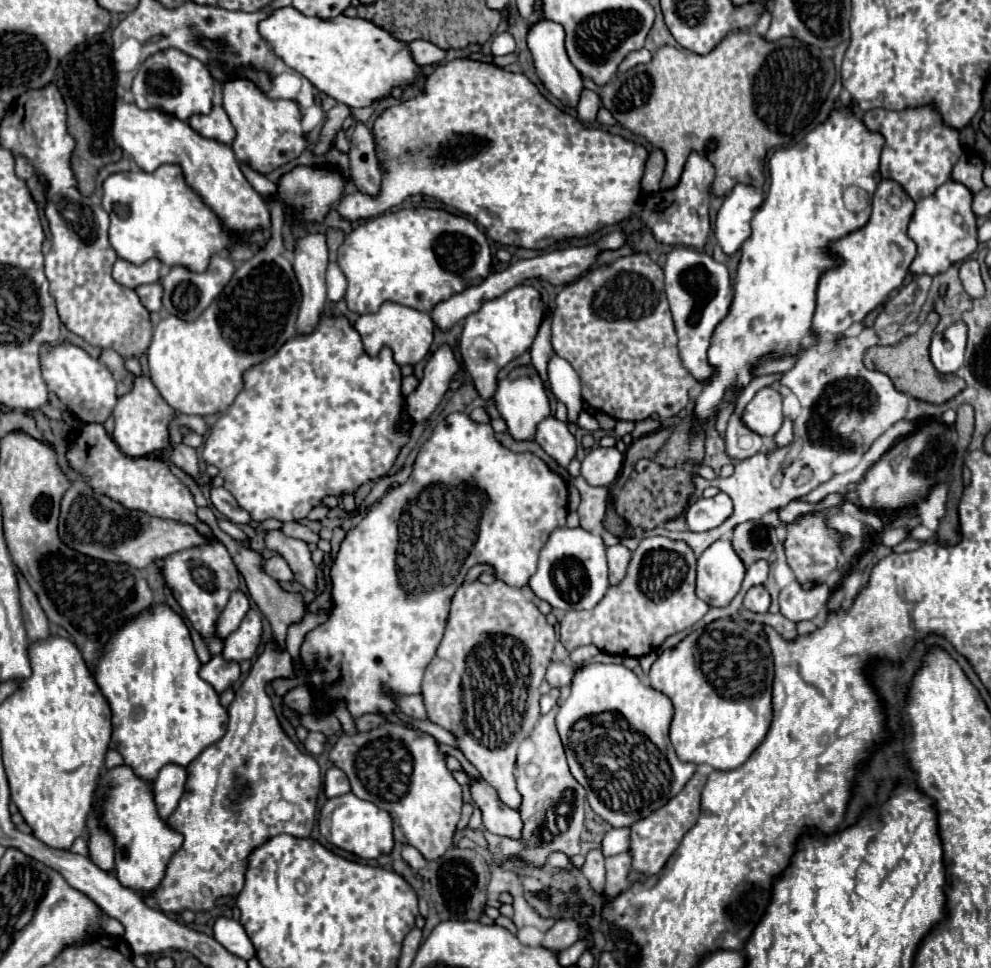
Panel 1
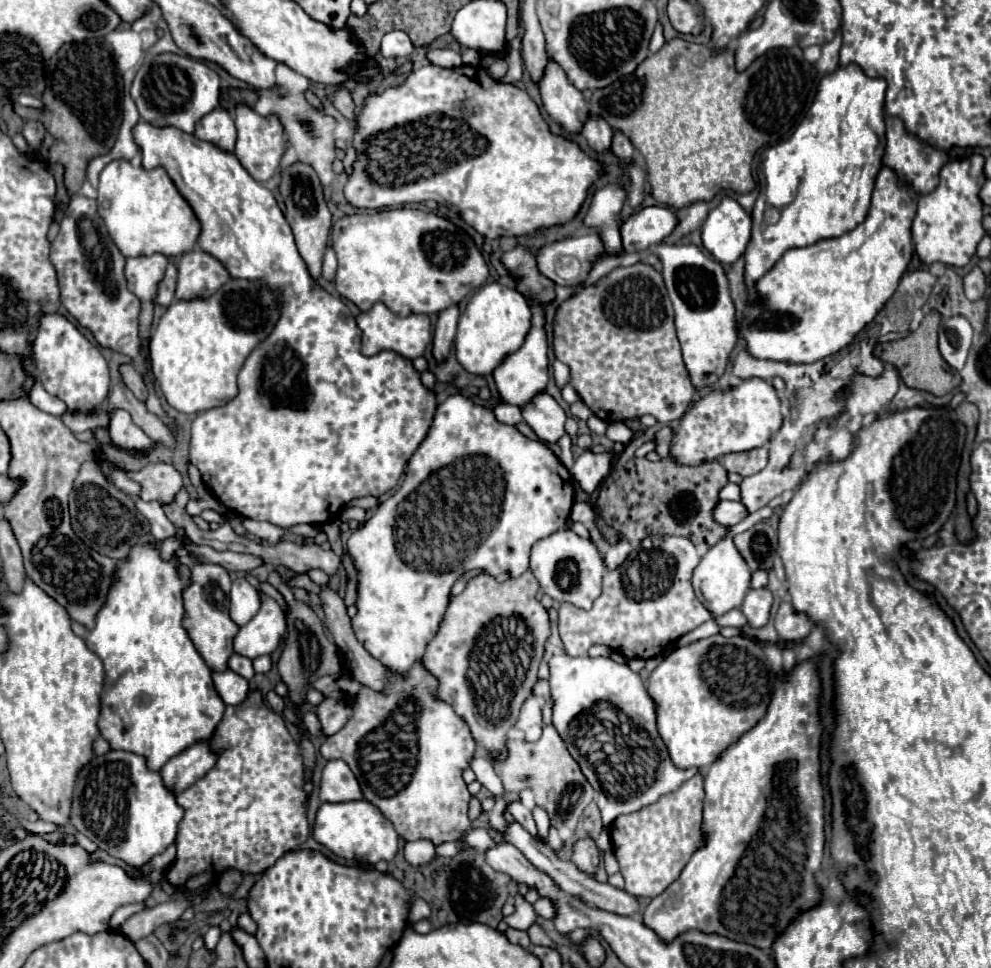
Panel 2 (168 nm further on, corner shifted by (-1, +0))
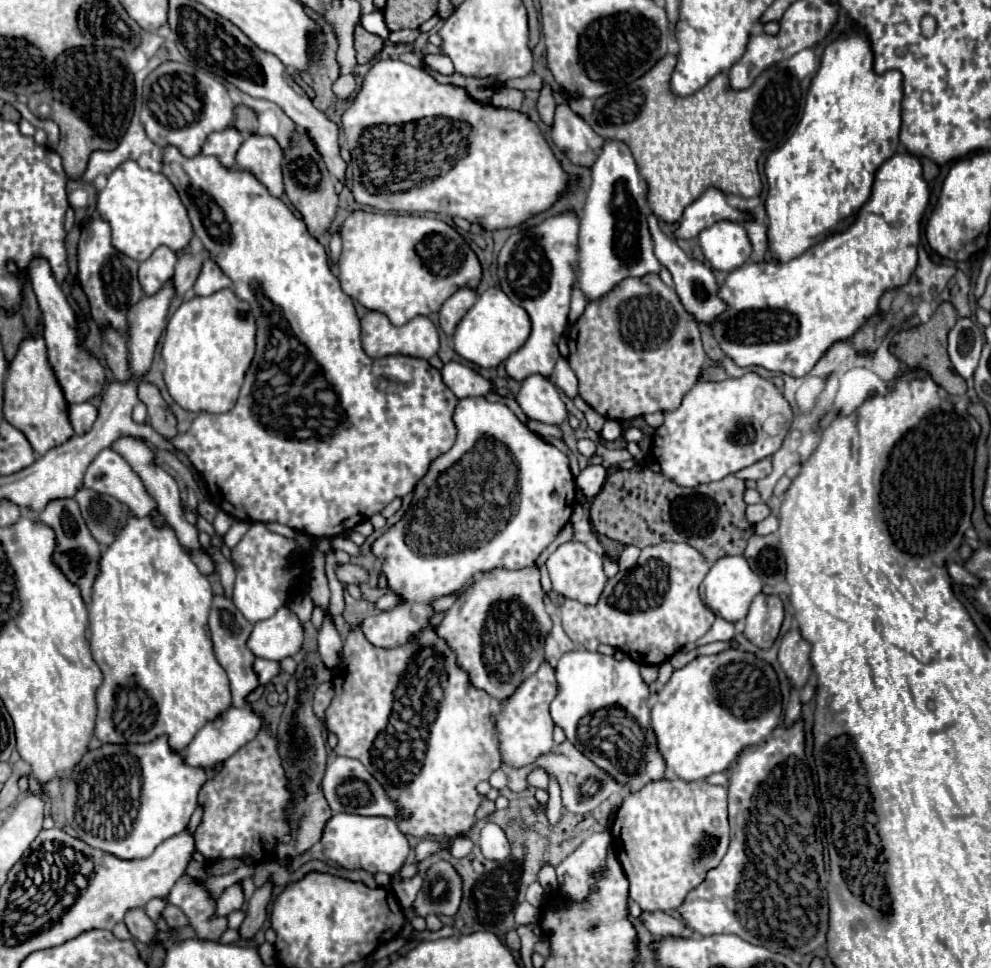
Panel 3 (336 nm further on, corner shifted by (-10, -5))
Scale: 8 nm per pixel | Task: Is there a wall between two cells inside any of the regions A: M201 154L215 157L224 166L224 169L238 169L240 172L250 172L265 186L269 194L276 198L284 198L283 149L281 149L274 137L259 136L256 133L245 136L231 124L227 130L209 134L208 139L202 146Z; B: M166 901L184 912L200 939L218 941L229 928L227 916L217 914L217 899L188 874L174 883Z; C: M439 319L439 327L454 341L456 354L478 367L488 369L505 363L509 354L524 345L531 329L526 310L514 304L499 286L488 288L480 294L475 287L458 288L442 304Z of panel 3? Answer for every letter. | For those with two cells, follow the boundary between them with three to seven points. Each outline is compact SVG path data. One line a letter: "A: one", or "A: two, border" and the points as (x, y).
A: two, border (246, 136), (235, 153), (235, 168)
B: one
C: two, border (479, 294), (475, 302), (455, 325), (451, 337)

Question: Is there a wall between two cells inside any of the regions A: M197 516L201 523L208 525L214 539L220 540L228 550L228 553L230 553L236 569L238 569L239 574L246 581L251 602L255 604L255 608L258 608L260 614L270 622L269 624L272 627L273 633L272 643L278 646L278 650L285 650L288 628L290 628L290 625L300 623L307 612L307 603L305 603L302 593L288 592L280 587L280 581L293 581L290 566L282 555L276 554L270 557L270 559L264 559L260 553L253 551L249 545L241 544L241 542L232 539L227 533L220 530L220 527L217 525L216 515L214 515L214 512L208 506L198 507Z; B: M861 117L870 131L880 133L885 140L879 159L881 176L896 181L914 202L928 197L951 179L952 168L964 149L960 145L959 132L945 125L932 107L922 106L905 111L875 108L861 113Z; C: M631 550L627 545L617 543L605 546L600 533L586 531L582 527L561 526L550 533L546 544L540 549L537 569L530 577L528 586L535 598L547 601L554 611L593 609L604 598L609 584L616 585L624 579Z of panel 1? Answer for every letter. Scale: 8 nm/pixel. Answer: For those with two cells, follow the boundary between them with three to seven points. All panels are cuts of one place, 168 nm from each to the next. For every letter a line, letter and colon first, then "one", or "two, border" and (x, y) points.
A: two, border (263, 558), (260, 565), (261, 568), (279, 581)
B: one
C: two, border (607, 546), (605, 548), (605, 558), (609, 583)

